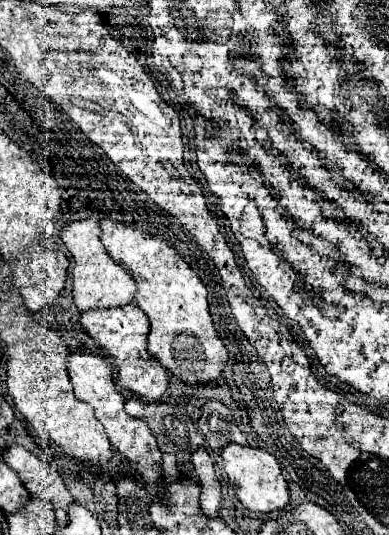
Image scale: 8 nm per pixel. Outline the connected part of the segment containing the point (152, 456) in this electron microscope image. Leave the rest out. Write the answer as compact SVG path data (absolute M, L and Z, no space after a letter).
M70 353L68 375L70 375L76 397L94 407L96 419L104 425L104 431L106 431L108 439L112 441L114 448L118 449L124 457L128 457L128 461L138 469L138 473L146 483L160 483L162 453L156 447L156 439L150 433L150 429L146 427L146 423L142 419L126 415L124 395L122 395L120 387L114 383L112 365L106 359L94 355L94 353Z

